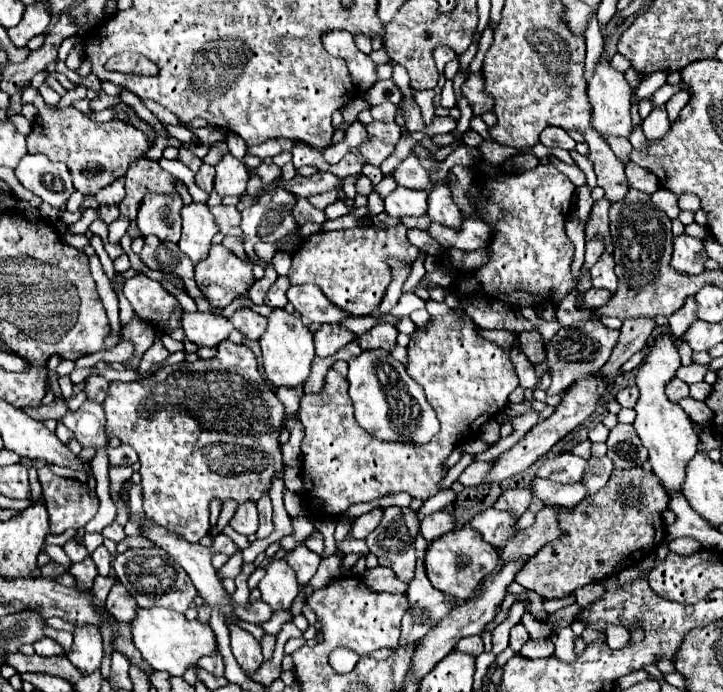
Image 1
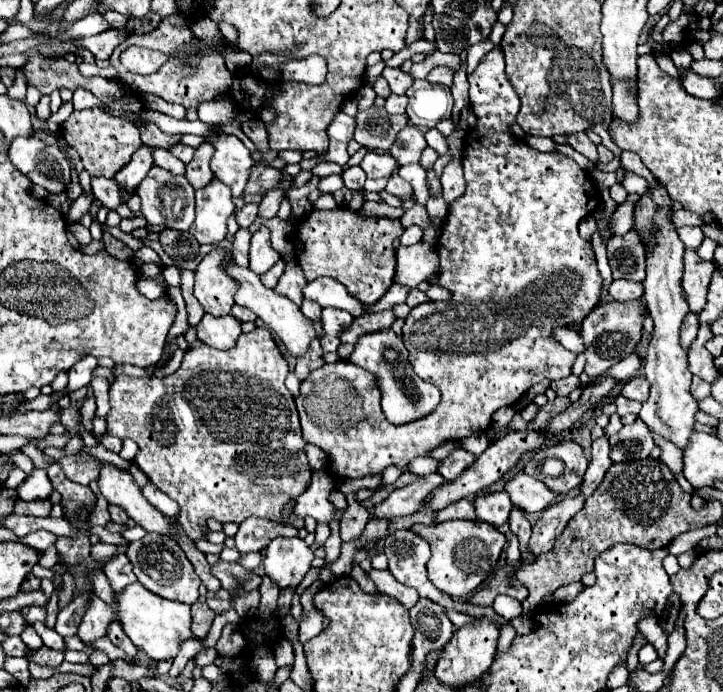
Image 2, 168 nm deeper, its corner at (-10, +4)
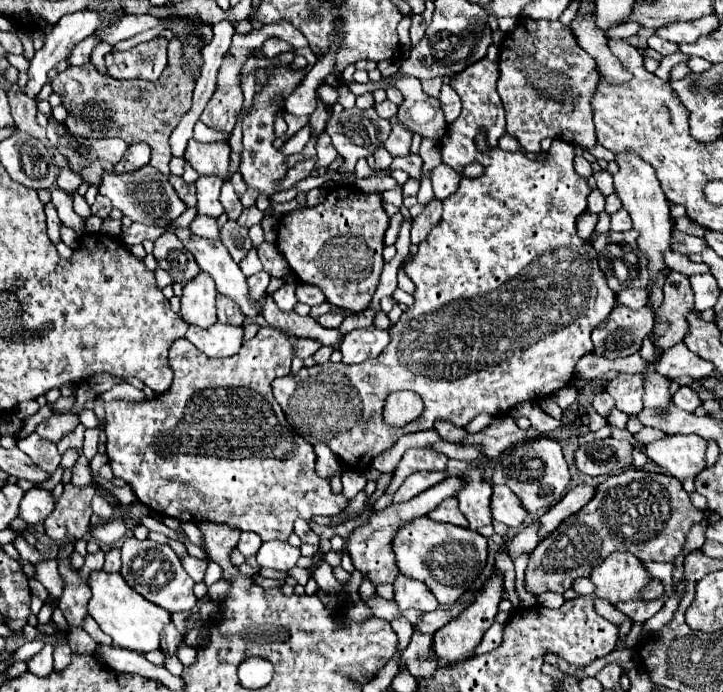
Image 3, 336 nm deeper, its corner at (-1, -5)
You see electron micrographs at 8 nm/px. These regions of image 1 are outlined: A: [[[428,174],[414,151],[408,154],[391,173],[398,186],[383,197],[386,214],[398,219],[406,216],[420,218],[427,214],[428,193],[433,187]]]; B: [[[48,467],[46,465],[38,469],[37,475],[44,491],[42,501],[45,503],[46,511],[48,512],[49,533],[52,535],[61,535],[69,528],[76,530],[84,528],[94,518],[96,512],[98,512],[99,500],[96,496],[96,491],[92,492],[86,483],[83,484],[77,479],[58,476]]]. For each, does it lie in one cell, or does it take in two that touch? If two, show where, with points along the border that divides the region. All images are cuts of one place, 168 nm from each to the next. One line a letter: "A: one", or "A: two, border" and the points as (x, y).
A: two, border (398, 185), (423, 189), (427, 193)
B: one

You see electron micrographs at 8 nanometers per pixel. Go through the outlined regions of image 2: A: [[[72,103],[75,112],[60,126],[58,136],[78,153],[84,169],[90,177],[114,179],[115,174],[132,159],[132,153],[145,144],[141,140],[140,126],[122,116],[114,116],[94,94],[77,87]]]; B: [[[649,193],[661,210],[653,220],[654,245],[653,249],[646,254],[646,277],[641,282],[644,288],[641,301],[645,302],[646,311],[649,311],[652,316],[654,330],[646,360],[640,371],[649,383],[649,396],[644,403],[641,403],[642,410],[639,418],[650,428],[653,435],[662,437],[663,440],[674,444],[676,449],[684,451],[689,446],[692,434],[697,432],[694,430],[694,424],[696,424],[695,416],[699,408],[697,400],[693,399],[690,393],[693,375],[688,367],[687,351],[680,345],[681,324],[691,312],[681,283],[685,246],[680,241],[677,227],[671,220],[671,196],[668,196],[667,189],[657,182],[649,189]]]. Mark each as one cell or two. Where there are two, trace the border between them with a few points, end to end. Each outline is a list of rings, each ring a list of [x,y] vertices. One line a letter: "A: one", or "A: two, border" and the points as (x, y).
A: two, border (106, 110), (94, 106), (75, 111)
B: one

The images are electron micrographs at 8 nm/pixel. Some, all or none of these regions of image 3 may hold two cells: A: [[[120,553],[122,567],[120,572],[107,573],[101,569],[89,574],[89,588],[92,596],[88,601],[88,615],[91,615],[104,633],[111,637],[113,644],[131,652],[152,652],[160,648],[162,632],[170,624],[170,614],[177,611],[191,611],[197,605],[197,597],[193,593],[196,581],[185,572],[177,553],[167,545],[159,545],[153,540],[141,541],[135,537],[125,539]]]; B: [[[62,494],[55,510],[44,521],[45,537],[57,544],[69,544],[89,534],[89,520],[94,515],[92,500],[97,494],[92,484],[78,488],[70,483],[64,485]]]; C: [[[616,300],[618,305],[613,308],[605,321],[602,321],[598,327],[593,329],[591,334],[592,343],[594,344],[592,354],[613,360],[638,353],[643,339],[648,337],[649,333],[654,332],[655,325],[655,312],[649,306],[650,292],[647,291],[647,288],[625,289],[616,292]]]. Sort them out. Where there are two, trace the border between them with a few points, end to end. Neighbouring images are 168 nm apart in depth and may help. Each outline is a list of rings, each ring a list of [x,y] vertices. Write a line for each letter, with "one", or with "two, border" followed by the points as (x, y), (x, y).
A: two, border (120, 572), (122, 578), (140, 595), (165, 608), (170, 613)
B: one
C: two, border (618, 304), (620, 303), (634, 309), (648, 305)

